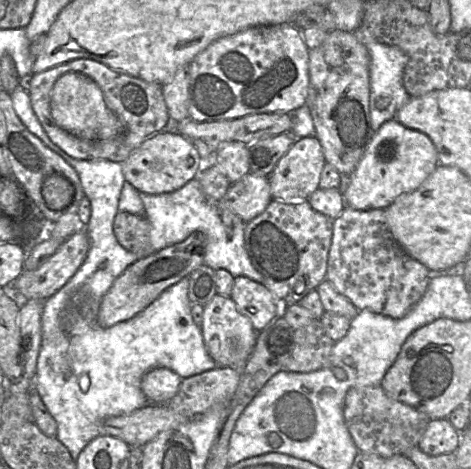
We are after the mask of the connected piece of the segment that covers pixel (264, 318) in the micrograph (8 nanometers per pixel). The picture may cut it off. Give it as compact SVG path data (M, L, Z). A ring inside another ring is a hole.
M245 276L234 279L229 297L239 311L250 319L257 332L262 331L272 320L280 316L284 308L264 285Z

